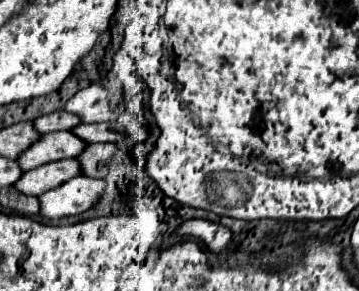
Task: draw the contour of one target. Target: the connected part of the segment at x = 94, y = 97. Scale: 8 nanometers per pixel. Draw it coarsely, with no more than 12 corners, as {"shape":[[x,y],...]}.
{"shape":[[99,83],[77,91],[65,111],[83,123],[113,117]]}

